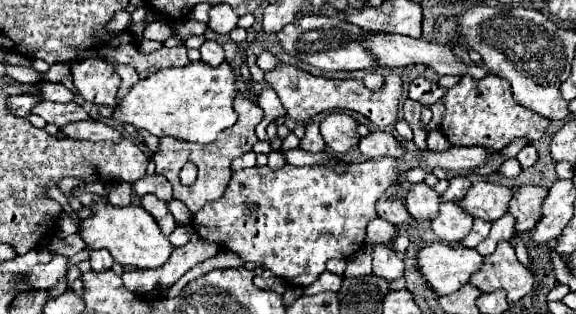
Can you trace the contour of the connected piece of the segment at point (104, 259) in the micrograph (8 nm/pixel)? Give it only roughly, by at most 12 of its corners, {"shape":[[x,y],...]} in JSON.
{"shape":[[94,250],[90,264],[94,272],[112,268],[114,260],[108,250]]}

